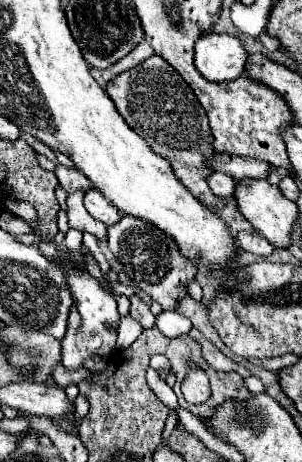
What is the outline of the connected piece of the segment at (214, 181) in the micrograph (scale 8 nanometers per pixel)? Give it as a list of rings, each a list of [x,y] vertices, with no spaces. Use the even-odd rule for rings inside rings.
[[[214,172],[212,176],[208,176],[208,186],[212,190],[214,196],[230,196],[232,194],[232,188],[234,188],[234,178],[228,176],[228,174],[222,174],[222,172]]]

